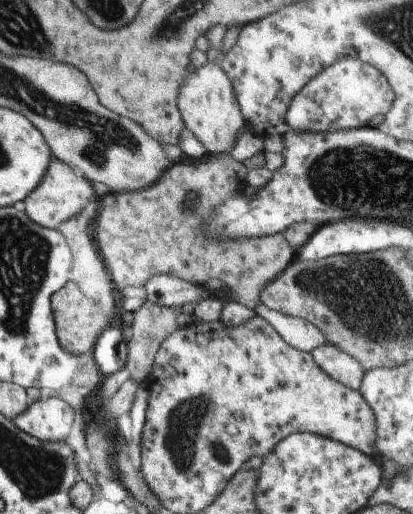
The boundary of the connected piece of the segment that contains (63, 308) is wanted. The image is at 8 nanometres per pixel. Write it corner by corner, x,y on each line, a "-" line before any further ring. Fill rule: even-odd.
73,281
52,295
52,313
55,319
55,330
58,343
62,349
74,355
82,355
93,350
98,336
106,327
113,323
110,317
106,317
100,305
82,293
80,287

